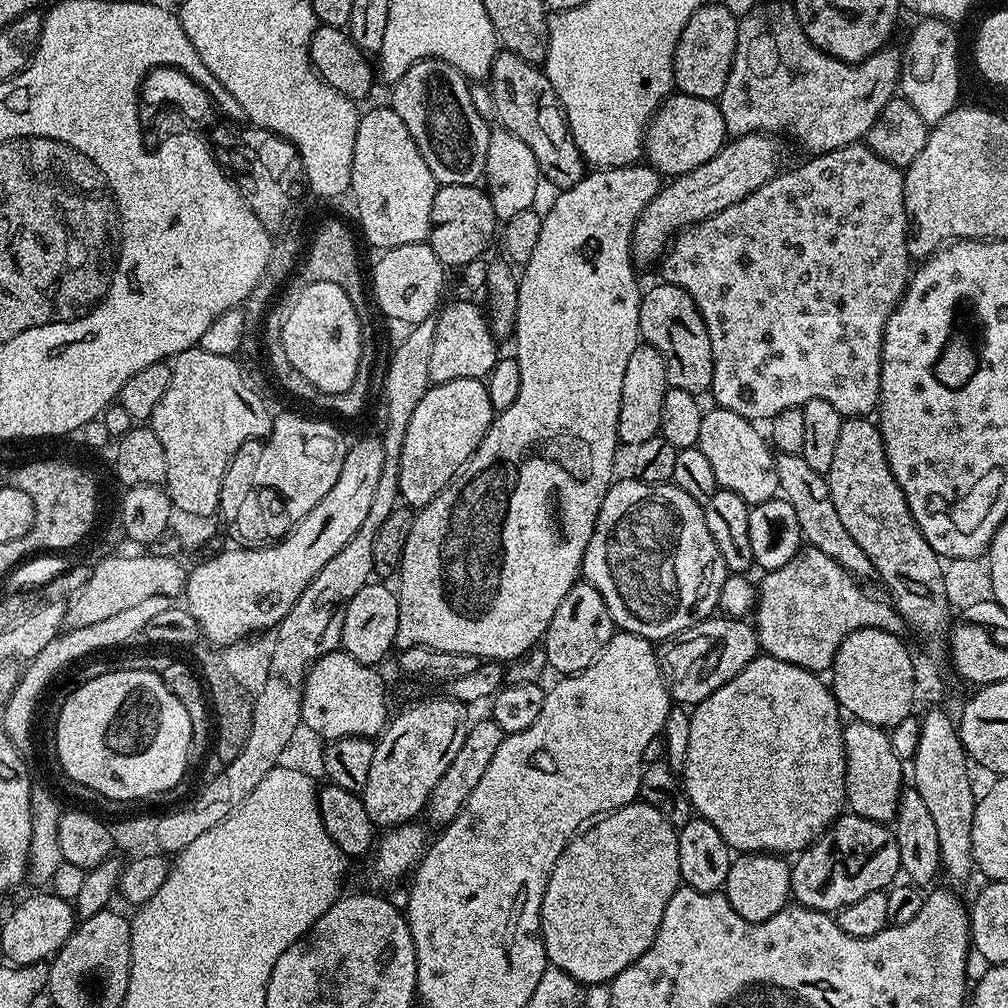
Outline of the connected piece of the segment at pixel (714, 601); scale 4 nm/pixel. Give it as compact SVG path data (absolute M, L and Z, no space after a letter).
M635 478L627 479L617 479L613 482L608 487L606 498L602 498L602 506L598 510L598 518L592 531L592 537L586 546L586 554L582 557L582 576L587 583L594 586L594 590L598 590L598 594L602 594L608 607L608 613L612 616L612 623L619 631L633 632L653 642L663 642L674 638L679 632L685 632L698 621L709 619L717 611L722 586L727 582L730 573L726 562L722 562L722 554L718 554L718 545L714 542L714 538L710 538L710 530L706 526L703 507L698 502L694 502L694 498L690 498L690 494L686 494L686 490L677 488L671 482L647 484Z

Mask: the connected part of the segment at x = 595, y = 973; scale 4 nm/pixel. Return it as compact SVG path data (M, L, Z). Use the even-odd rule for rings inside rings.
M633 802L621 808L615 808L612 812L599 817L591 826L585 827L583 831L573 836L572 841L566 846L566 850L562 850L562 854L548 879L546 894L542 898L540 937L544 940L544 952L548 955L548 963L551 967L570 974L570 978L574 978L581 986L607 985L618 974L622 974L622 970L626 970L626 966L630 966L638 957L646 954L646 950L652 945L658 934L662 914L666 914L666 902L670 902L670 898L682 884L678 870L678 838L676 834L677 829L673 828L670 822L666 822L666 818L662 818L662 814L658 814L658 810L654 810L654 806L643 802Z

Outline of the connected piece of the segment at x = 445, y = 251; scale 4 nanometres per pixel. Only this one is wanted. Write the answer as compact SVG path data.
M442 184L437 187L434 194L434 206L430 210L432 226L428 229L428 239L426 243L438 254L445 269L456 270L463 269L465 264L474 262L476 259L483 257L486 250L498 234L498 219L495 214L494 206L491 205L491 198L483 187L476 184Z

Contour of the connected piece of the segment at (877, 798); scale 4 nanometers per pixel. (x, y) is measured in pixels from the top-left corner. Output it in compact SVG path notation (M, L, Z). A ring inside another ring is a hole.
M855 718L849 719L844 726L844 753L846 754L844 798L847 811L853 816L861 816L879 824L895 821L896 811L900 805L900 794L906 788L906 768L891 745L889 733L873 724Z

